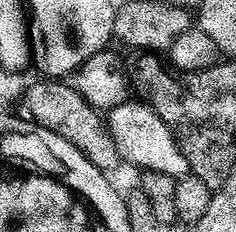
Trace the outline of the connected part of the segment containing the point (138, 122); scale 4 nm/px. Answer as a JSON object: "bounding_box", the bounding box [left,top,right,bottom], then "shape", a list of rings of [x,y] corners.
{"bounding_box":[106,97,189,180],"shape":[[[136,97],[128,98],[122,105],[106,112],[106,122],[110,137],[114,137],[114,145],[118,145],[118,153],[125,164],[133,163],[136,169],[166,173],[176,180],[189,174],[188,161],[178,149],[168,123],[162,121],[162,117],[158,117],[158,113],[147,101],[141,101]]]}

